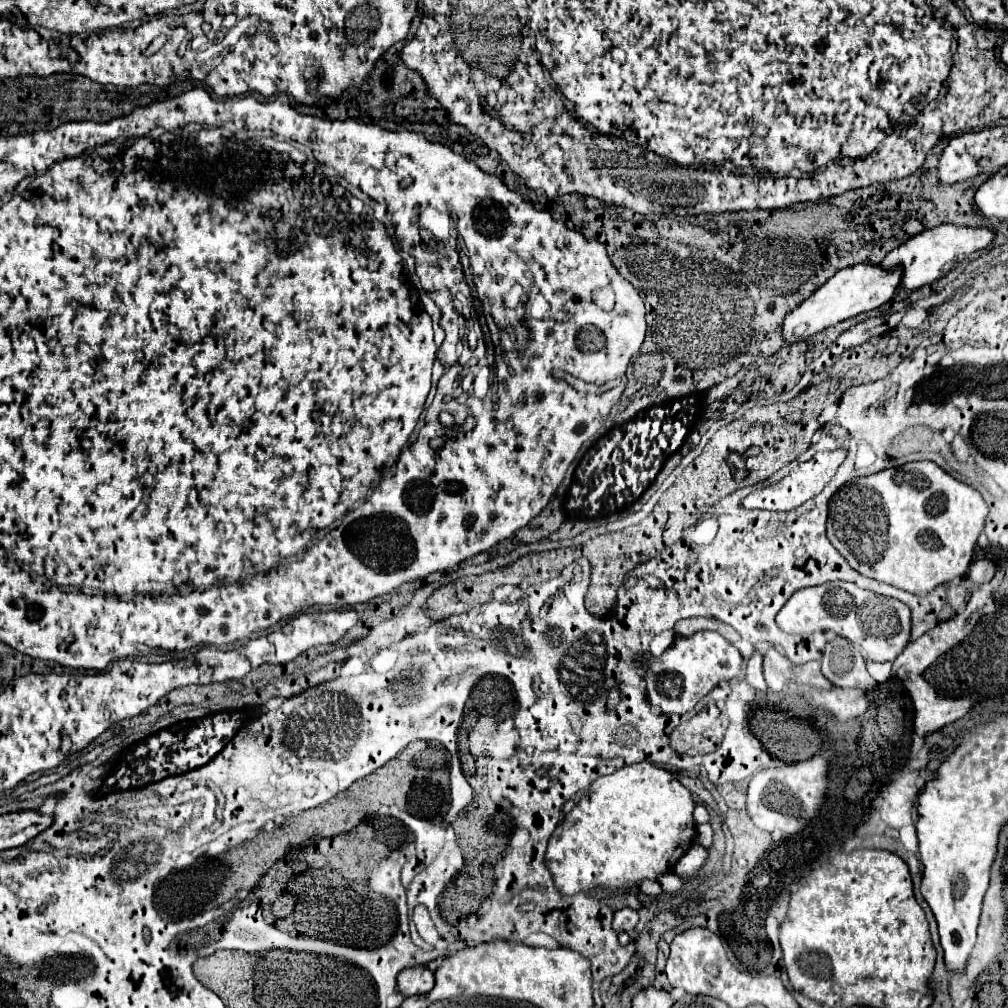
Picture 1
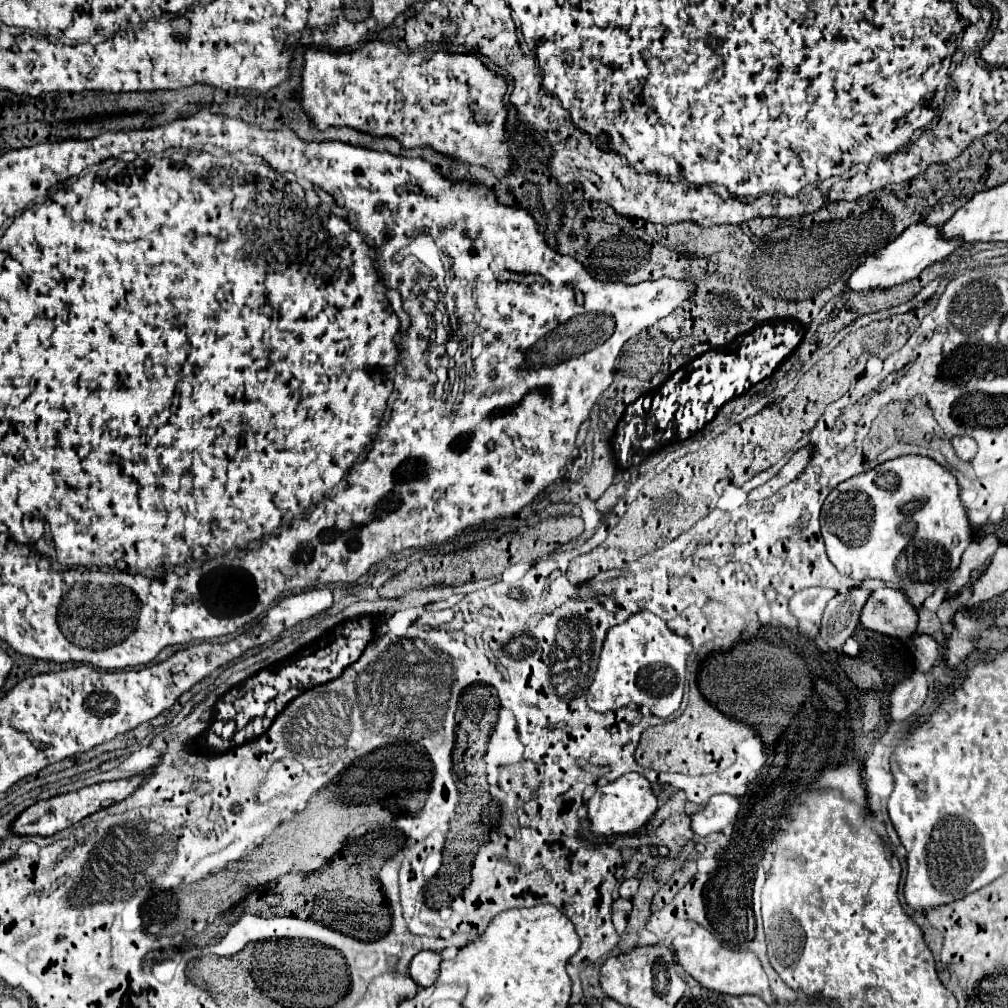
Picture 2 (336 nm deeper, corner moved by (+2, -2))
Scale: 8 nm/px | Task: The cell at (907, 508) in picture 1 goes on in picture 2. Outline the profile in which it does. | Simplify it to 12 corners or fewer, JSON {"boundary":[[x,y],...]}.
{"boundary":[[900,456],[822,506],[830,562],[920,604],[972,542],[954,474]]}

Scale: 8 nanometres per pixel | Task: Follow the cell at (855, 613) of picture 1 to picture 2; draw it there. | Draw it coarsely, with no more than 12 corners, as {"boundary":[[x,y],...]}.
{"boundary":[[886,586],[866,600],[860,624],[906,640],[918,610],[904,592]]}

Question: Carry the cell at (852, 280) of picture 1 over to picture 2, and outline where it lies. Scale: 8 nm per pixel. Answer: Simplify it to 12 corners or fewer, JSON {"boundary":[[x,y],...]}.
{"boundary":[[914,224],[854,270],[846,288],[886,290],[918,278],[960,242]]}

